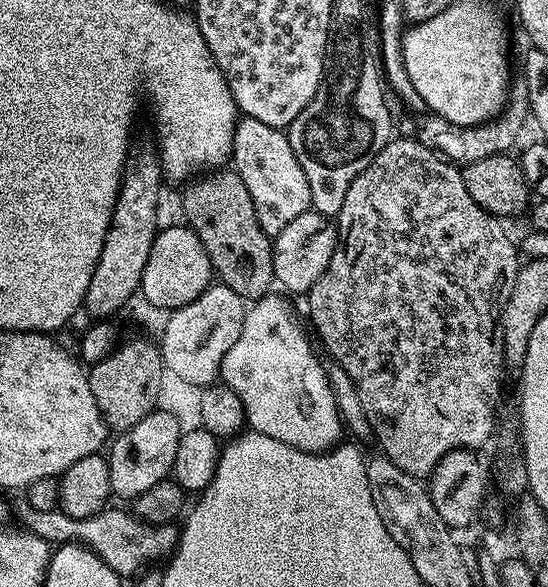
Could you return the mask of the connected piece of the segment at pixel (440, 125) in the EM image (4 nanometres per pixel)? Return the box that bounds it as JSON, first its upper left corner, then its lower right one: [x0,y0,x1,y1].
[418,83,529,167]

